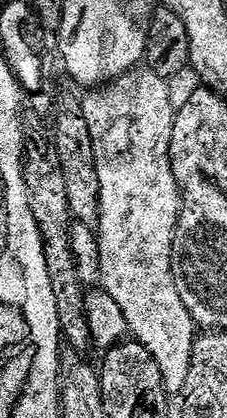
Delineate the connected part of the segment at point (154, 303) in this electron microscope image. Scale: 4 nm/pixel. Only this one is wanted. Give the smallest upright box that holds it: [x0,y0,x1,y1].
[81,68,195,396]

